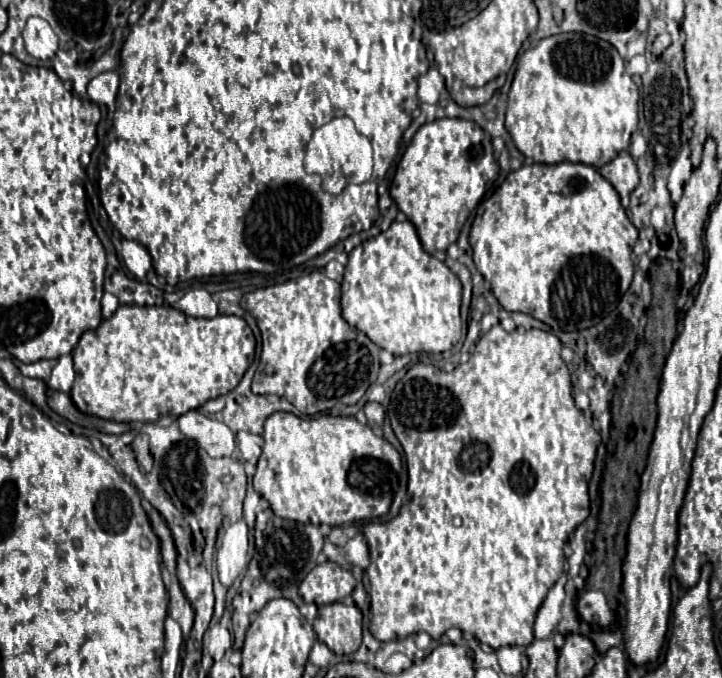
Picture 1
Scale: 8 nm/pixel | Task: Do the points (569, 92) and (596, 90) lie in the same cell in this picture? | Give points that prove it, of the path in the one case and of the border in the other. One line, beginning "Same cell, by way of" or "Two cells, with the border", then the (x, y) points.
Same cell, by way of (589, 90)

